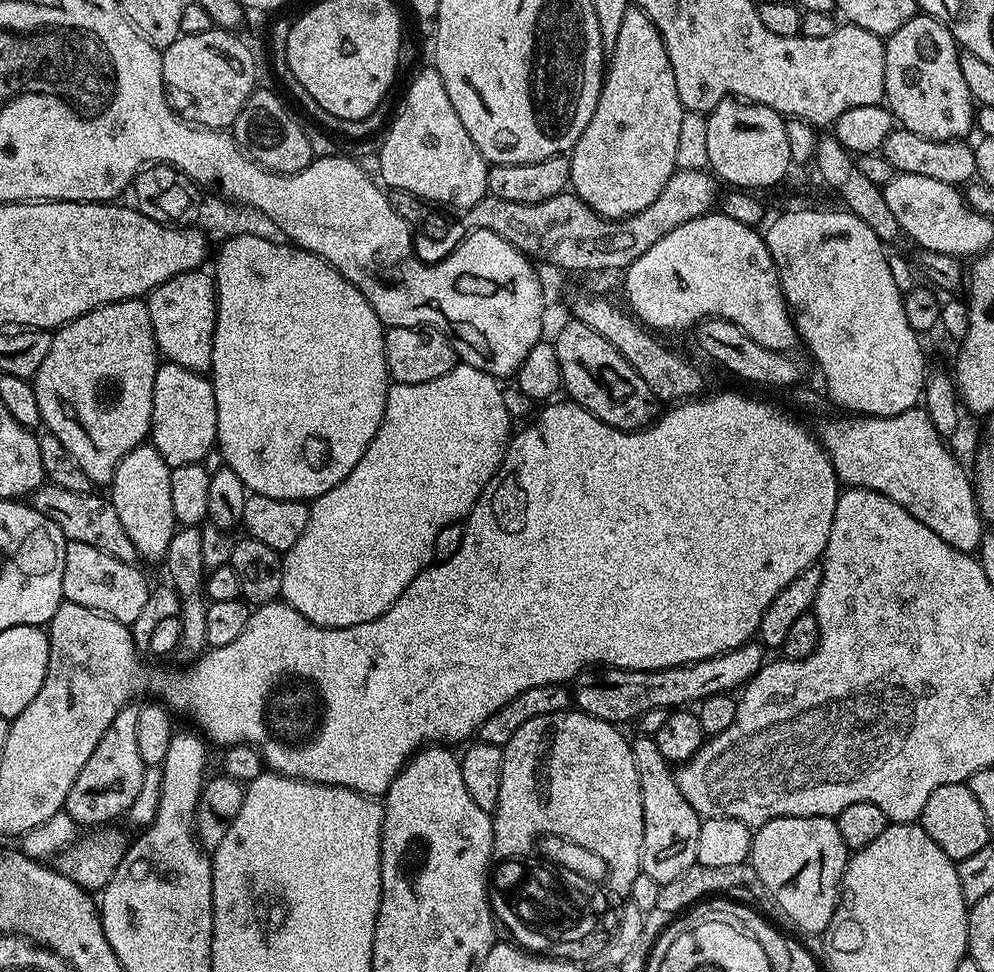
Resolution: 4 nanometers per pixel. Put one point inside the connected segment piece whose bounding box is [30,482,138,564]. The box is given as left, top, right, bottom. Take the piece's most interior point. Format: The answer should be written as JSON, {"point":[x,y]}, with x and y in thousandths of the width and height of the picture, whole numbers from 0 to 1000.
{"point":[84,532]}

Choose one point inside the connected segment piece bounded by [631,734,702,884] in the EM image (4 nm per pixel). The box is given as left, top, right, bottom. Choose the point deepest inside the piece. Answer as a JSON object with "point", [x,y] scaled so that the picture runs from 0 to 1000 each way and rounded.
{"point":[675,850]}

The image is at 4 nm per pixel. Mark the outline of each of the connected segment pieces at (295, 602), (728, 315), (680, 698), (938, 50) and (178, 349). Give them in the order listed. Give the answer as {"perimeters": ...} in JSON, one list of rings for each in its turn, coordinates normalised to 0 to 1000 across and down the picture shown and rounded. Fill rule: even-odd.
{"perimeters":[[[[460,372],[452,383],[445,385],[445,389],[420,395],[395,394],[391,398],[388,422],[384,426],[384,438],[380,438],[380,447],[376,447],[376,455],[368,459],[368,467],[364,467],[360,479],[356,479],[356,484],[352,484],[352,488],[348,488],[348,492],[344,492],[344,496],[336,500],[336,504],[328,504],[328,508],[313,515],[308,545],[304,545],[304,553],[300,553],[300,558],[296,558],[296,562],[292,562],[292,566],[285,569],[286,581],[282,608],[285,620],[300,628],[304,636],[316,640],[321,646],[347,646],[380,636],[399,617],[404,607],[408,607],[408,603],[412,603],[412,599],[421,595],[423,587],[436,579],[439,570],[437,558],[441,553],[441,545],[445,545],[450,539],[464,538],[479,520],[479,514],[493,496],[493,492],[503,483],[507,464],[511,462],[512,452],[517,444],[515,432],[511,429],[511,420],[507,417],[507,403],[503,400],[503,395],[504,392],[500,388],[472,374]]],[[[723,216],[694,228],[686,228],[686,233],[674,237],[670,245],[662,245],[662,249],[658,249],[658,253],[654,253],[646,265],[639,267],[627,284],[631,316],[635,324],[653,340],[664,344],[684,342],[687,337],[695,338],[712,326],[724,326],[751,340],[751,344],[755,344],[763,356],[771,356],[771,360],[797,362],[800,354],[803,354],[797,322],[793,319],[779,265],[775,265],[768,242],[758,231],[738,228],[738,224]]],[[[754,660],[734,669],[728,675],[703,679],[687,686],[667,687],[662,690],[634,690],[632,687],[598,687],[578,697],[575,713],[578,727],[592,737],[606,739],[621,747],[639,742],[660,728],[682,730],[689,722],[700,724],[720,712],[735,713],[747,709],[771,682],[771,668],[764,660]]],[[[920,15],[915,23],[911,23],[911,27],[899,31],[899,35],[889,41],[889,55],[891,56],[889,103],[904,131],[920,138],[928,138],[928,142],[937,144],[970,144],[973,136],[979,135],[980,104],[972,88],[972,80],[968,80],[967,50],[954,28],[944,24],[939,16]]],[[[205,278],[184,280],[163,290],[147,306],[158,363],[168,373],[208,384],[213,377],[217,338],[217,289]]]]}

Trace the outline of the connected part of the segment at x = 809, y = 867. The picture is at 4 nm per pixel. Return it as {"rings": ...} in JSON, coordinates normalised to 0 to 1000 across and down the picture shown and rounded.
{"rings":[[[792,840],[779,842],[757,858],[757,880],[755,888],[763,899],[770,919],[781,925],[781,930],[809,959],[828,961],[833,956],[835,944],[841,935],[845,921],[845,905],[853,889],[855,874],[843,858],[840,843],[835,840]]]}

